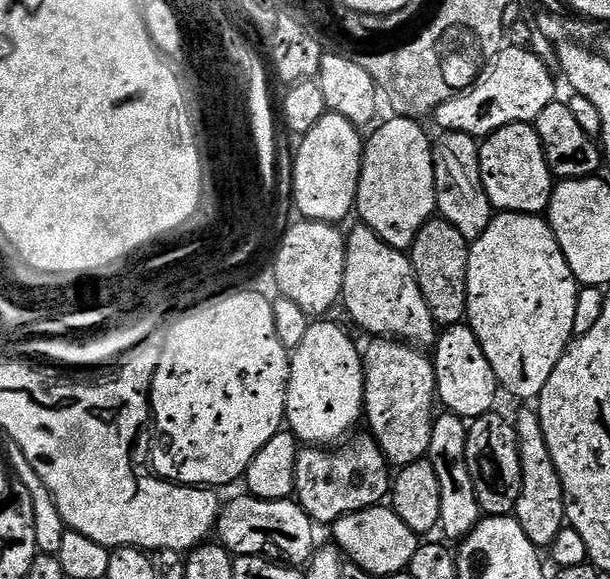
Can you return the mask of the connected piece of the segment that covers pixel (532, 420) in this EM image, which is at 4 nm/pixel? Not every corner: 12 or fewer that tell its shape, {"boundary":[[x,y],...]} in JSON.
{"boundary":[[525,405],[515,418],[523,533],[552,548],[567,526],[565,494],[543,437]]}

